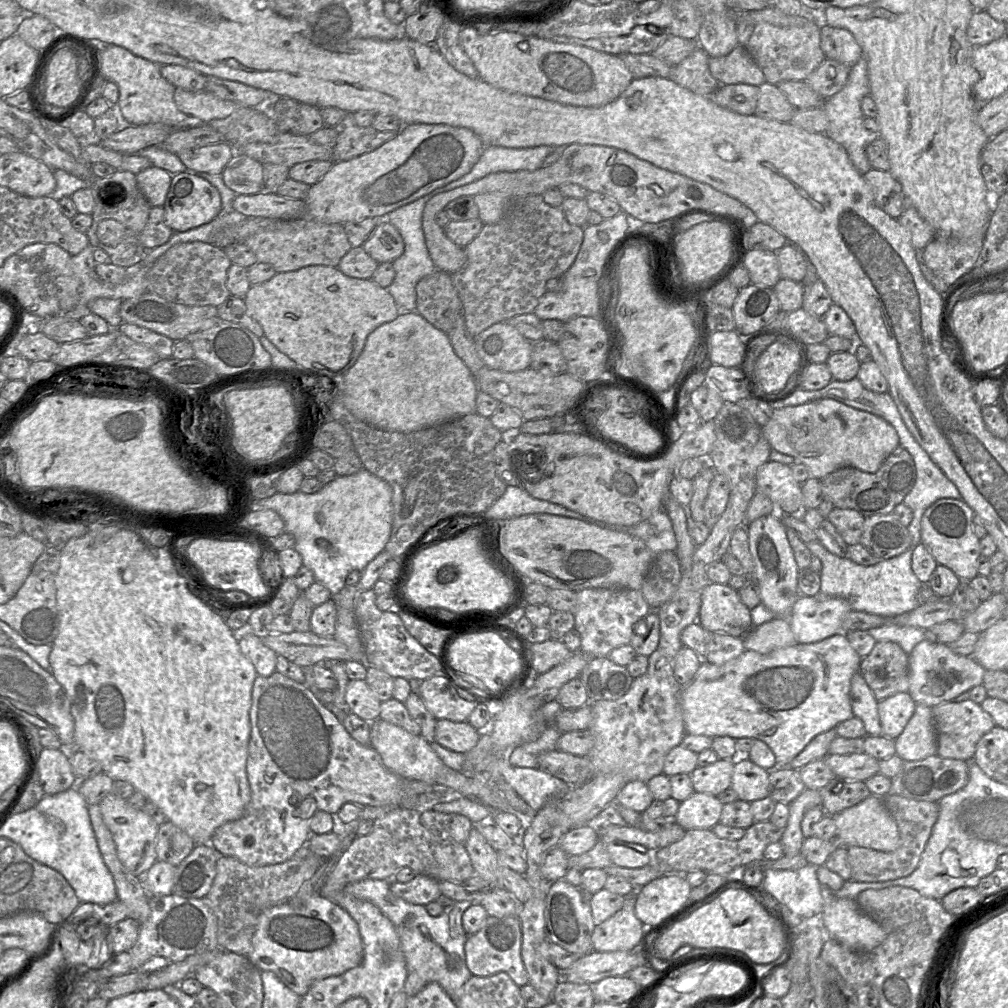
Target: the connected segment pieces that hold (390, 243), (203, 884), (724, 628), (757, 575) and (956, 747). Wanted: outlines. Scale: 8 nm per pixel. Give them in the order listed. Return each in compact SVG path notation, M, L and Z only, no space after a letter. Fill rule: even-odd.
M385 219L379 221L362 247L379 264L393 262L403 254L404 240L398 229Z
M210 843L196 844L176 868L173 893L184 898L204 898L216 876L219 853Z
M710 583L702 593L697 622L710 633L742 638L752 627L751 610L728 584Z
M778 514L763 516L748 524L750 553L754 569L750 577L760 596L761 603L772 611L776 617L788 618L793 605L800 595L798 589L799 568L791 545L787 539L787 528Z
M970 699L942 702L931 709L937 734L937 755L942 758L972 761L978 741L995 726L992 717Z

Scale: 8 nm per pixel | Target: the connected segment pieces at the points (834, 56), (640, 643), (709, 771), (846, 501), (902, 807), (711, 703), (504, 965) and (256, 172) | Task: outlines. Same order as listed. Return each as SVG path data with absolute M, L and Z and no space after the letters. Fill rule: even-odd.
M824 25L820 34L820 47L827 59L852 67L863 56L860 45L847 29Z
M656 611L649 612L633 628L630 645L638 655L649 657L658 647L660 620Z
M718 759L713 764L697 767L691 774L695 792L718 796L731 787L734 760Z
M900 445L884 460L874 473L853 467L842 467L820 480L823 500L829 500L834 508L852 509L864 517L891 514L895 506L903 503L916 481L916 468L910 453Z
M892 792L884 796L883 801L896 821L901 845L893 852L877 851L858 846L847 847L851 880L857 882L883 882L909 876L919 864L921 854L939 815L938 802L914 800Z
M835 634L814 643L798 643L767 654L745 649L723 665L703 661L693 680L680 693L685 731L711 738L729 736L735 740L761 740L774 753L777 767L788 767L814 737L854 717L850 687L852 677L860 671L860 661L861 657L850 646L846 634Z
M489 916L481 929L468 935L465 943L466 965L473 976L486 977L506 973L519 987L529 983L528 973L521 956L522 929L518 916Z
M235 153L222 171L223 181L237 195L264 191L263 164L243 153Z

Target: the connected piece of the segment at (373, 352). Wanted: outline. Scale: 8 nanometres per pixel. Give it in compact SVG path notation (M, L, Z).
M416 311L400 314L393 321L382 324L371 332L356 362L344 373L343 378L343 403L345 407L358 420L382 430L414 432L424 428L438 426L476 412L476 396L479 390L474 376L464 362L456 355L448 335L434 327Z

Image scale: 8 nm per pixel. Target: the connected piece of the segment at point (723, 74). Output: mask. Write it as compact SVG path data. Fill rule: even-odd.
M741 45L728 55L710 58L709 70L720 85L748 84L758 87L765 82L762 70Z

